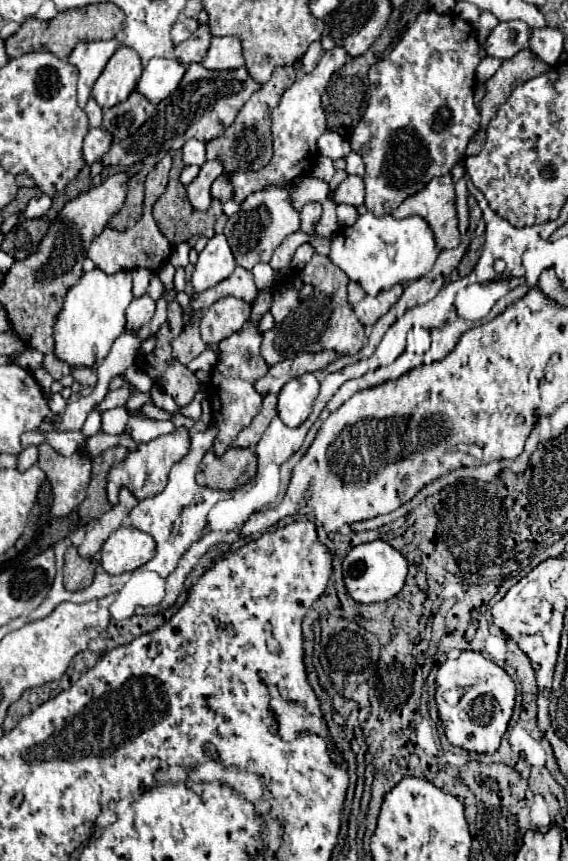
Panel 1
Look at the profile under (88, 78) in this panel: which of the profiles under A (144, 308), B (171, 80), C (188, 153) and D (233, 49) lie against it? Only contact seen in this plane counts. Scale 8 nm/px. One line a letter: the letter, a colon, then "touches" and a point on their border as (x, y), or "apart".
A: apart
B: apart
C: apart
D: apart

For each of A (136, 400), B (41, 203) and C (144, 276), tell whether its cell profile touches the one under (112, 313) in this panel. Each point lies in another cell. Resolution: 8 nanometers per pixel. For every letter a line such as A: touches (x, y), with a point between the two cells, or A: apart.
A: apart
B: apart
C: touches (132, 284)

